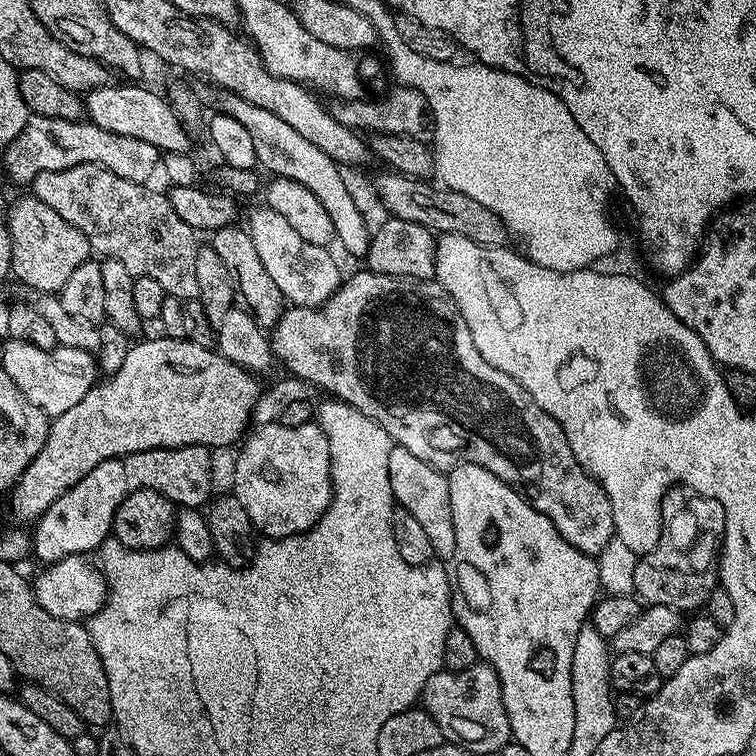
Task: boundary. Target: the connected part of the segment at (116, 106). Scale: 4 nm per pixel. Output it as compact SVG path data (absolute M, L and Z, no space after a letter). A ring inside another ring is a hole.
M109 82L103 88L91 88L84 96L84 110L87 119L102 130L138 138L150 142L164 154L184 154L188 149L189 129L182 123L171 99L159 96L148 88L139 88L136 82L115 84ZM188 131L188 132L187 132Z

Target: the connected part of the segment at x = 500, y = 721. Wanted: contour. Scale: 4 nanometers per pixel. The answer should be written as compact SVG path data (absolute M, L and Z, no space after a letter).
M477 662L470 670L435 672L424 687L422 706L434 718L449 744L461 744L477 754L496 754L512 740L510 718L502 702L502 686L489 664Z

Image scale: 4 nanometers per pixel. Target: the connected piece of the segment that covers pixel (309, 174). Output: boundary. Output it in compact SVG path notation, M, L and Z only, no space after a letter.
M221 91L219 111L237 119L250 134L250 139L254 142L254 154L256 164L265 173L273 172L271 175L276 178L293 180L302 186L306 186L314 194L324 209L330 214L332 231L335 239L340 240L340 244L352 256L360 258L368 255L368 242L370 239L370 224L364 221L364 216L360 213L360 208L356 205L356 200L352 197L352 192L348 189L348 184L344 181L341 165L336 164L314 142L309 142L307 138L302 138L298 130L293 130L287 122L282 122L282 118L270 114L270 110L262 110L262 106L254 106L242 98L238 98L233 92Z

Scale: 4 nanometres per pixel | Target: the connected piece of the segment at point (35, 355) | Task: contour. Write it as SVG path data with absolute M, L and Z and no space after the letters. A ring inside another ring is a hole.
M9 339L4 348L2 362L6 366L6 374L22 390L22 394L38 410L42 410L49 418L66 414L77 402L82 402L86 394L98 380L95 355L77 348L39 348L30 346L30 342Z

